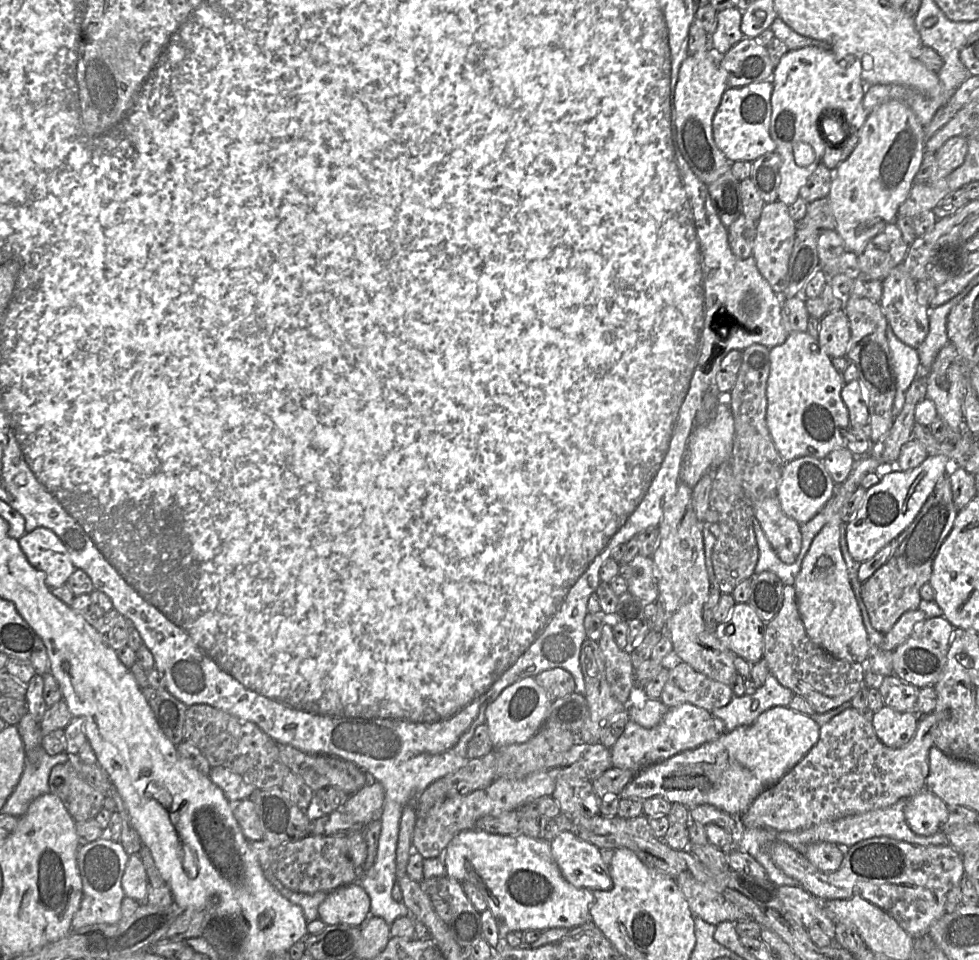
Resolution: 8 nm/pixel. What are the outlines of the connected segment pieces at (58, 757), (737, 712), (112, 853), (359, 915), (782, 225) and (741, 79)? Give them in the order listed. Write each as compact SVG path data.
M42 746L37 747L37 762L25 761L23 774L15 790L4 804L1 812L15 817L23 816L31 802L40 794L50 792L49 776L52 768L70 760L69 754L62 752L49 755Z
M771 673L766 682L752 694L734 696L731 702L711 711L714 718L723 721L726 732L739 726L753 724L757 718L770 708L790 706L794 692L784 687Z
M106 835L88 844L80 845L76 860L82 881L82 898L72 918L72 928L93 924L114 924L122 918L121 904L125 896L121 880L129 860L129 854L120 842Z
M354 882L327 893L318 908L325 925L347 924L359 927L370 912L370 897L360 884Z
M780 201L764 205L757 221L757 232L752 255L762 276L780 296L787 284L788 264L794 246L796 231L797 222L791 218L789 206Z
M747 37L721 56L721 63L727 71L729 88L770 80L775 68L767 47L757 39Z

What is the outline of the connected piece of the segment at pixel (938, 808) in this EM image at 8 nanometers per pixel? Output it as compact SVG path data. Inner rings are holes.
M925 788L908 798L904 814L915 834L931 836L943 830L948 818L948 805Z

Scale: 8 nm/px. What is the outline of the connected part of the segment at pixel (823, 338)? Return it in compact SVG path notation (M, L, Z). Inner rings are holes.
M844 309L828 312L821 319L818 341L831 358L846 356L850 339L850 323Z

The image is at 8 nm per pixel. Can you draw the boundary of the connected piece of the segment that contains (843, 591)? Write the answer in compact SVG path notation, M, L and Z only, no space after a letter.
M856 456L846 481L840 485L835 484L833 515L813 540L794 584L799 612L810 640L836 658L849 663L866 665L871 656L871 648L840 548L841 528L845 524L841 520L840 512L845 501L860 487L865 475L882 472L883 469L897 469L897 467L885 465L881 456Z

